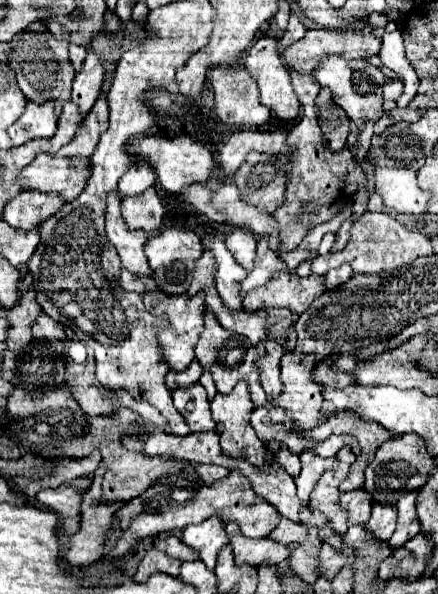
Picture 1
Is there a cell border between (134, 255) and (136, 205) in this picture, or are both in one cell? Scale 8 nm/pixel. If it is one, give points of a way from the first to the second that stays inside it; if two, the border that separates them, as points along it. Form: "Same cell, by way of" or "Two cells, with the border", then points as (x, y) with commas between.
Two cells, with the border (120, 197), (120, 209), (123, 218), (127, 223), (127, 226), (131, 230), (144, 230), (146, 233), (149, 234)

